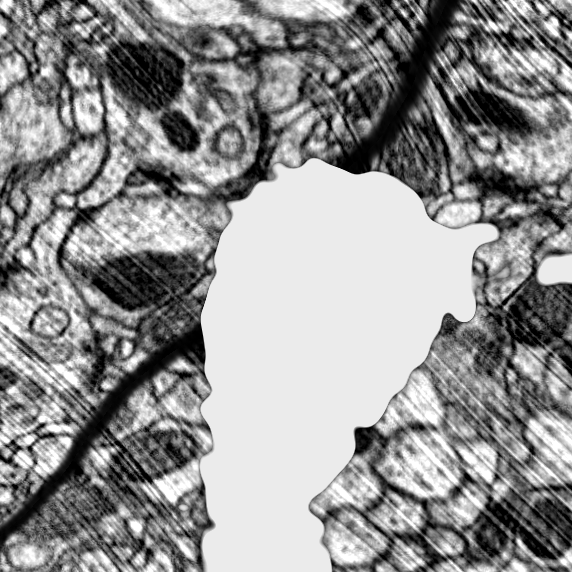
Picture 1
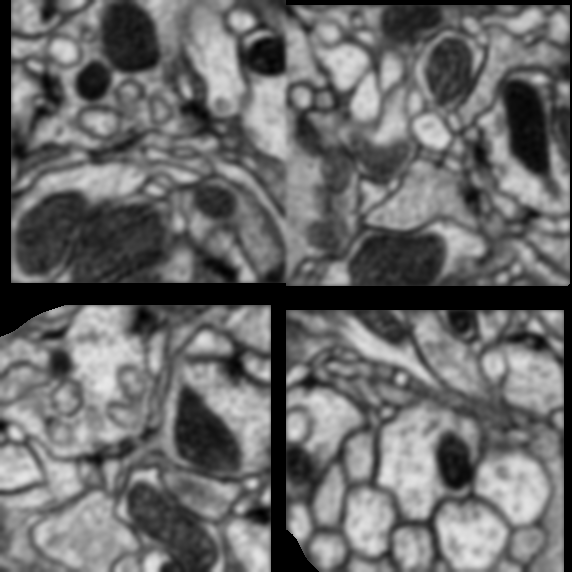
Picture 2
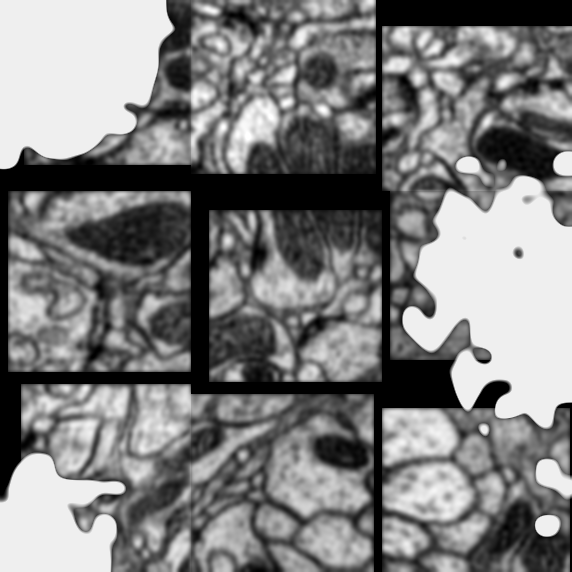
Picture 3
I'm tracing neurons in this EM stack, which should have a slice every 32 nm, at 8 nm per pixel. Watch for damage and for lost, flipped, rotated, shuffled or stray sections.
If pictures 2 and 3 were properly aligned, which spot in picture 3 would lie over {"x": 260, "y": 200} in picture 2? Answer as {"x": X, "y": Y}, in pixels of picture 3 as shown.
{"x": 332, "y": 31}

